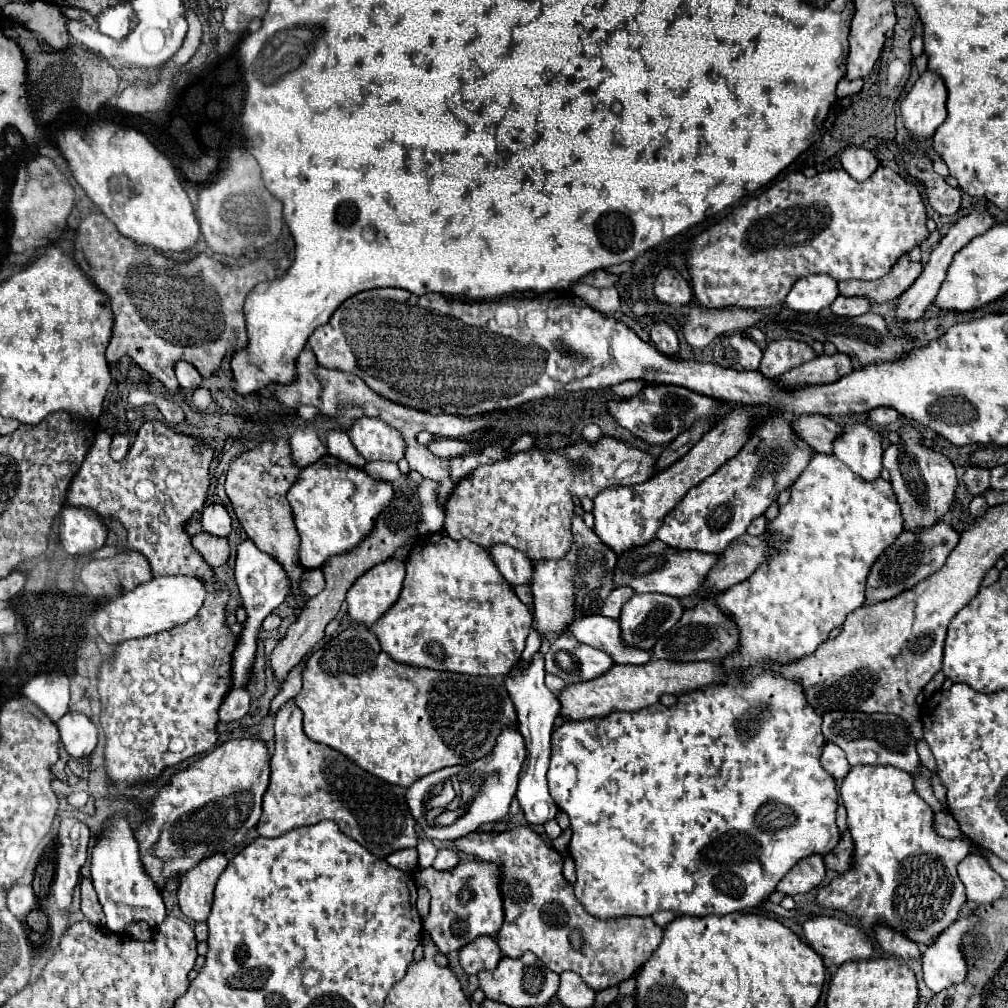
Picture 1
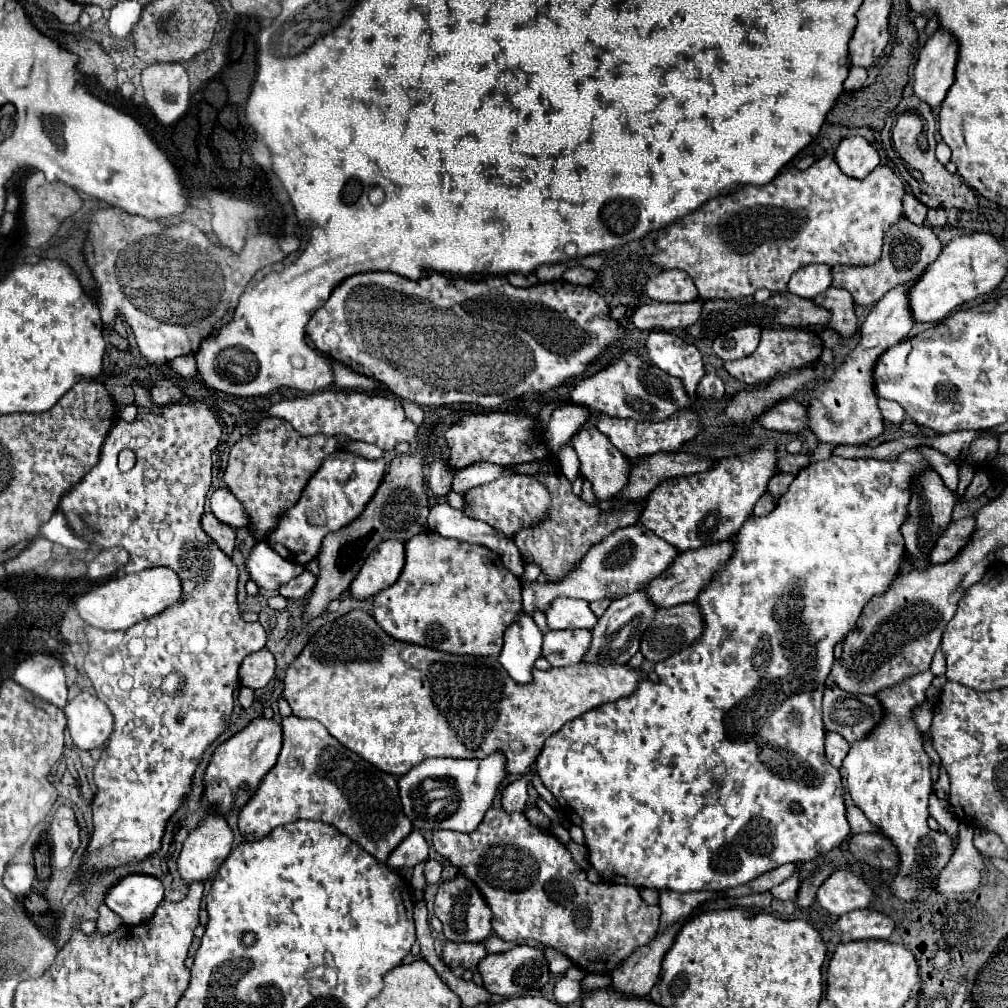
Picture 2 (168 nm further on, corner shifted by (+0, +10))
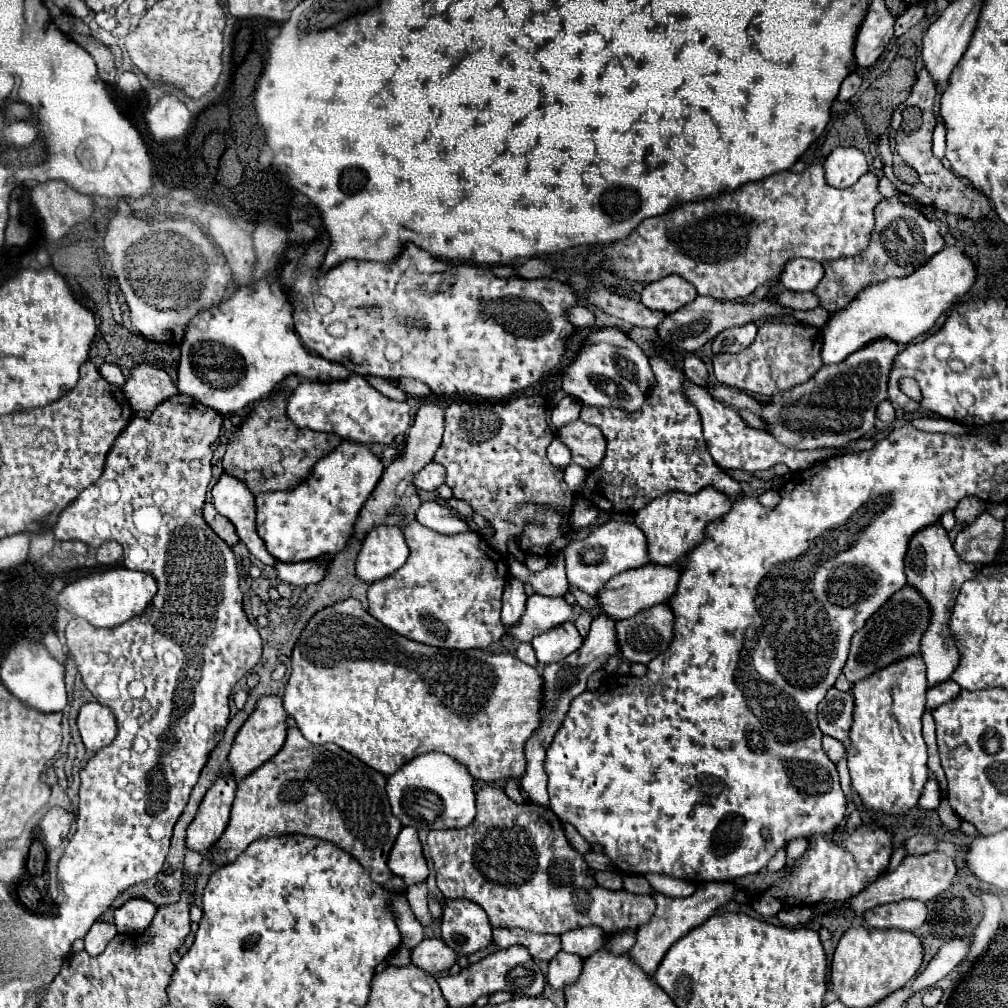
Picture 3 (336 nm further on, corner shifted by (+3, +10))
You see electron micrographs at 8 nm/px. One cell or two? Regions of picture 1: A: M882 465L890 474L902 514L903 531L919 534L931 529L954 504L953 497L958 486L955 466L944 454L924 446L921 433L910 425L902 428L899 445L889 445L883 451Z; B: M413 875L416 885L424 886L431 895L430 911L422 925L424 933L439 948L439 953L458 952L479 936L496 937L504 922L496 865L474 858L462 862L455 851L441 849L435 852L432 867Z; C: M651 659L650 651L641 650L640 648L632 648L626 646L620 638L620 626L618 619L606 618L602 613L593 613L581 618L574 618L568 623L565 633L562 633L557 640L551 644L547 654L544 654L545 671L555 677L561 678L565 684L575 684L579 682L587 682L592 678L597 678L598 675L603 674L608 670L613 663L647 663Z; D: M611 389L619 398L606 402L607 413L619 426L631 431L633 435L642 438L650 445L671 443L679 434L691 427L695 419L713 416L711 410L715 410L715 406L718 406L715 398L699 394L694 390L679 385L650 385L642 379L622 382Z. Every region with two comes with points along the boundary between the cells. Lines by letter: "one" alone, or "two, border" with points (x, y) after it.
A: one
B: two, border (460, 861), (450, 869), (443, 871), (431, 867)
C: two, border (565, 633), (572, 634), (582, 643), (587, 643), (601, 649), (613, 662)
D: two, border (649, 384), (628, 397), (619, 398)

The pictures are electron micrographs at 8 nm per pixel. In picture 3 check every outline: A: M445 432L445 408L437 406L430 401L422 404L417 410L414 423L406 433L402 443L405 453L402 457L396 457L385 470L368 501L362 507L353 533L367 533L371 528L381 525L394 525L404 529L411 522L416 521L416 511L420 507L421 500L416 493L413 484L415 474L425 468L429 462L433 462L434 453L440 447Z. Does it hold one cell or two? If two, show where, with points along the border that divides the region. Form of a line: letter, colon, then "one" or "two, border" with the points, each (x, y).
A: one

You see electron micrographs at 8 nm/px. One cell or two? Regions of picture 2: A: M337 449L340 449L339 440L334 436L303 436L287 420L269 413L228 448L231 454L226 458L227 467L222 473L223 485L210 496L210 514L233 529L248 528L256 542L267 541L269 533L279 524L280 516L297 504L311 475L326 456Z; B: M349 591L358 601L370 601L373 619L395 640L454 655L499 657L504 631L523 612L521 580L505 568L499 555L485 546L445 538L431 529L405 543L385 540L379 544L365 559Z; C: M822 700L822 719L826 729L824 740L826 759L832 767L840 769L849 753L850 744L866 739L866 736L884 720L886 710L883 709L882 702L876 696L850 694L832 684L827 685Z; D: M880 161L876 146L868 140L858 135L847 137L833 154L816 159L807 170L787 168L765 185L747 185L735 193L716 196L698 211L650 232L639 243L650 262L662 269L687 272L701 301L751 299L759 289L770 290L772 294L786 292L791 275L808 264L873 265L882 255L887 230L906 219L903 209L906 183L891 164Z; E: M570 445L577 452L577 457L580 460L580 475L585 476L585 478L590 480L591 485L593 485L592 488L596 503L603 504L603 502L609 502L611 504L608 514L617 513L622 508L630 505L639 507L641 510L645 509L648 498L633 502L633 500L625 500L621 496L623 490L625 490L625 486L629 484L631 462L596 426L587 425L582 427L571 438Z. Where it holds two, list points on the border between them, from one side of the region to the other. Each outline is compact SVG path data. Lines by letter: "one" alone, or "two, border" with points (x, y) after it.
A: two, border (222, 485), (234, 495), (242, 506), (248, 520), (247, 527)
B: two, border (404, 543), (404, 564), (397, 579), (369, 600)
C: two, border (826, 731), (830, 730), (838, 733), (849, 745)
D: two, border (833, 154), (833, 159), (840, 169), (855, 178), (863, 177), (880, 165)
E: one

